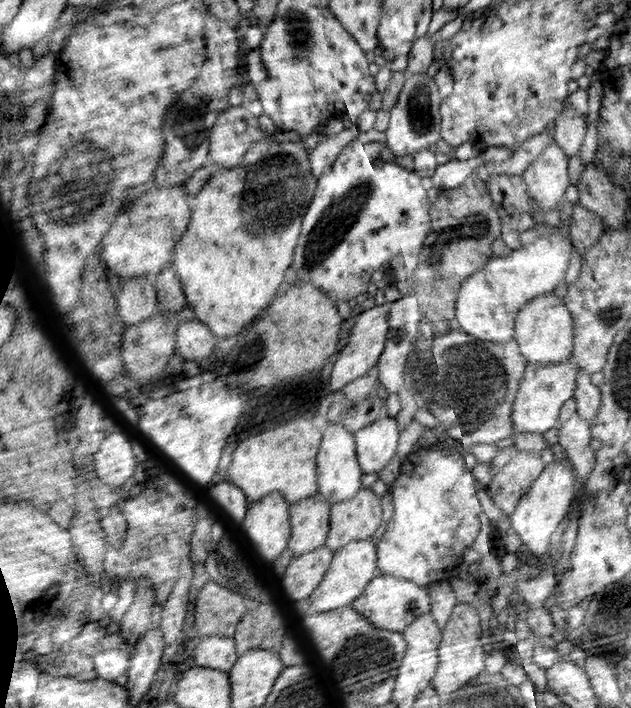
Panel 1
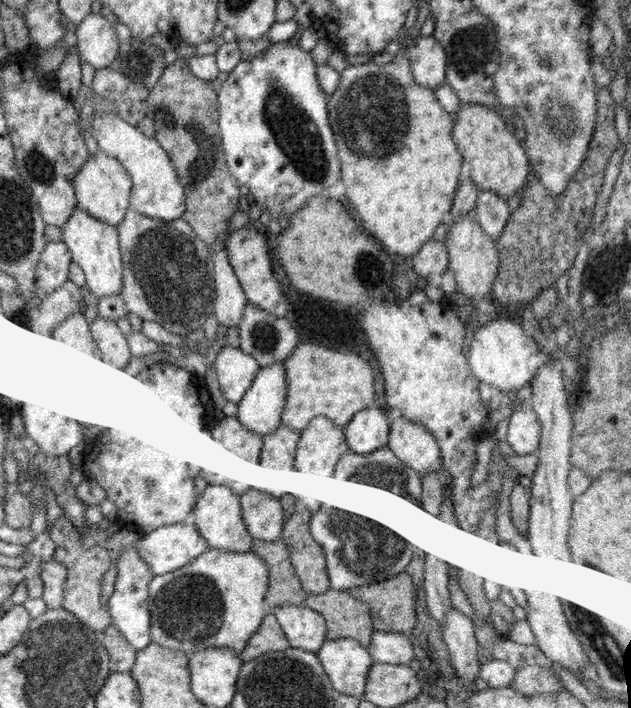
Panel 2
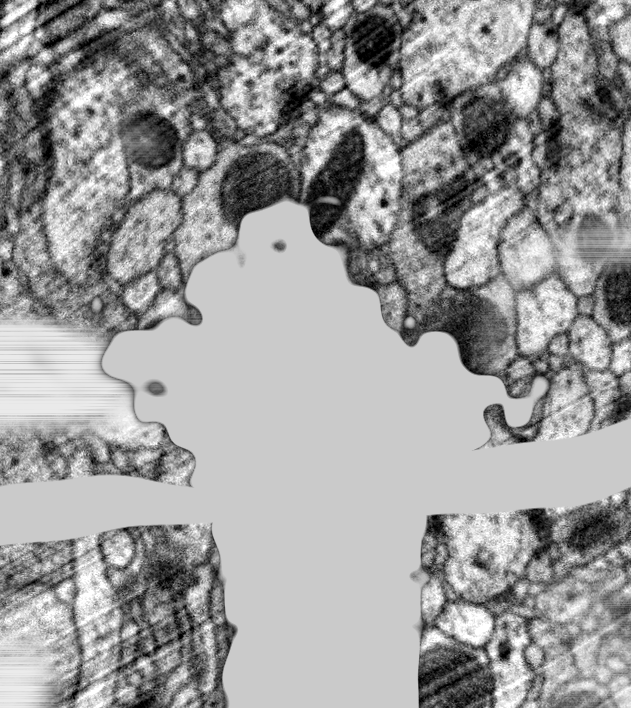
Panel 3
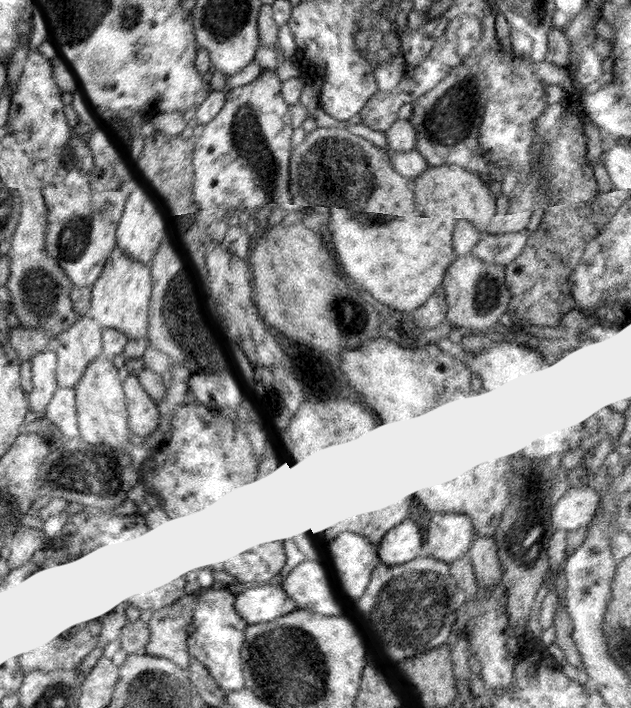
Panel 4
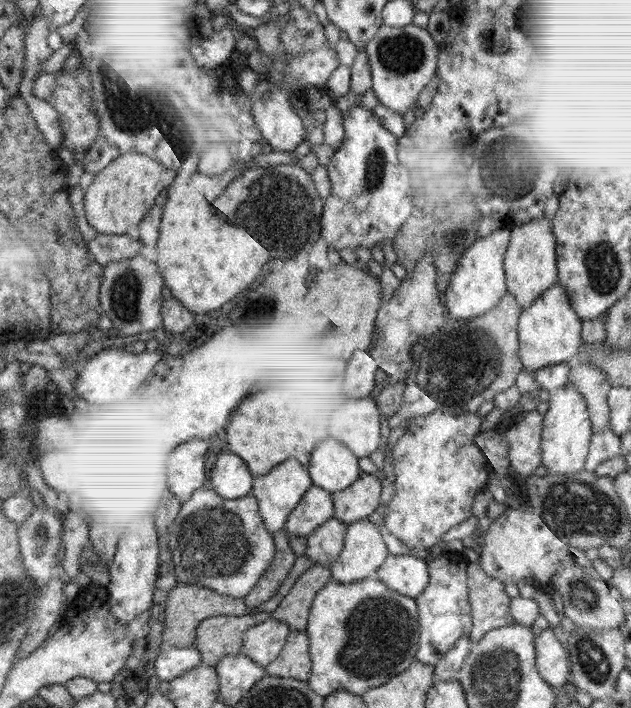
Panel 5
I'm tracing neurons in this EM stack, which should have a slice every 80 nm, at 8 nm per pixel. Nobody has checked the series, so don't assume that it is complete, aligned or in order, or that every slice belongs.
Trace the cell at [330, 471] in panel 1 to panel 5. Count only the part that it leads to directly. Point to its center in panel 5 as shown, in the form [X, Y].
[332, 467]

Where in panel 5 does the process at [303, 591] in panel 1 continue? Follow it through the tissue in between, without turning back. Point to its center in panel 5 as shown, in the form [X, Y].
[323, 545]

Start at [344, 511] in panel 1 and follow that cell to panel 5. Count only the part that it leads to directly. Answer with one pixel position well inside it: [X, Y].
[355, 503]

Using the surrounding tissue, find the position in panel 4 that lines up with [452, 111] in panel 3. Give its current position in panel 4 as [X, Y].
[141, 122]

